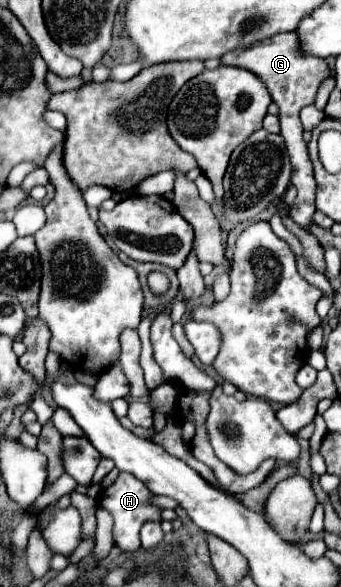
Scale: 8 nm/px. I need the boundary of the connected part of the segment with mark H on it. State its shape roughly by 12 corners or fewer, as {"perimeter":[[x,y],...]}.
{"perimeter":[[119,473],[99,501],[115,519],[123,553],[139,545],[143,523],[161,521],[153,493],[131,473]]}

